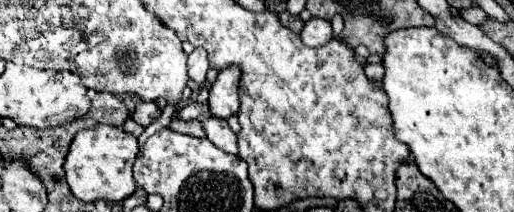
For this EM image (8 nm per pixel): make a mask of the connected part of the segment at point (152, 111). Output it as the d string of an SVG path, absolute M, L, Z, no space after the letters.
M137 103L137 107L135 107L135 111L133 111L133 119L139 123L139 125L143 125L143 127L147 127L147 125L151 125L157 117L161 115L161 109L157 107L157 103Z

